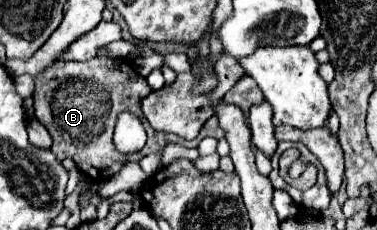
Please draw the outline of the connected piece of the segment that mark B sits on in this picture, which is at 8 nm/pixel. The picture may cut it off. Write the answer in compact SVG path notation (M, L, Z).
M59 60L59 62L55 62L55 66L51 66L51 70L47 70L47 74L43 74L43 78L37 78L35 92L33 92L35 116L39 122L43 122L43 126L47 126L47 130L53 138L51 152L59 158L59 162L63 162L65 158L73 158L75 164L79 164L79 170L85 176L93 178L95 182L103 182L103 180L111 178L127 162L139 162L143 156L157 152L165 142L177 142L187 148L196 148L205 136L215 136L217 140L225 138L225 130L219 126L217 114L213 114L203 124L201 134L190 141L181 140L173 134L155 132L147 124L145 126L145 130L147 130L145 148L137 154L121 154L115 150L115 144L113 144L115 122L121 112L131 112L143 122L145 118L139 110L139 100L143 96L151 94L153 90L149 88L147 80L135 70L135 66L119 64L119 60L113 60L113 62L109 60L105 66L101 66L99 74L95 74L95 78L91 78L91 84L81 84L83 78L79 78L79 76L81 74L77 70L77 62Z

